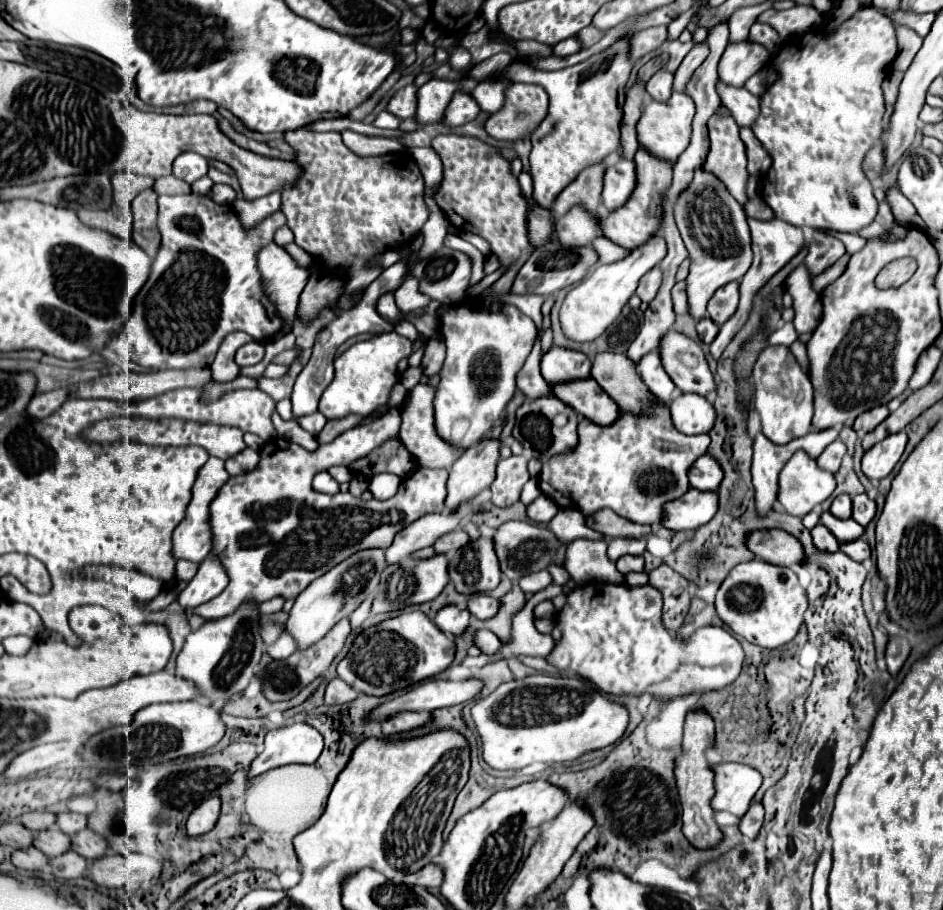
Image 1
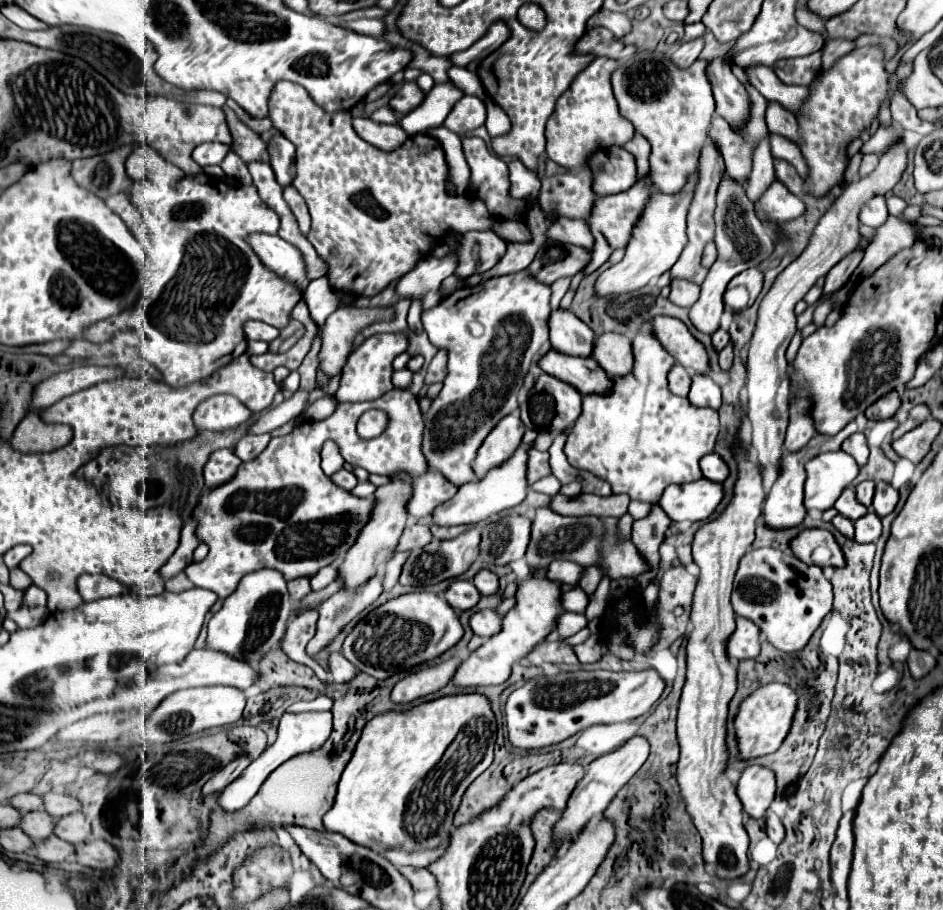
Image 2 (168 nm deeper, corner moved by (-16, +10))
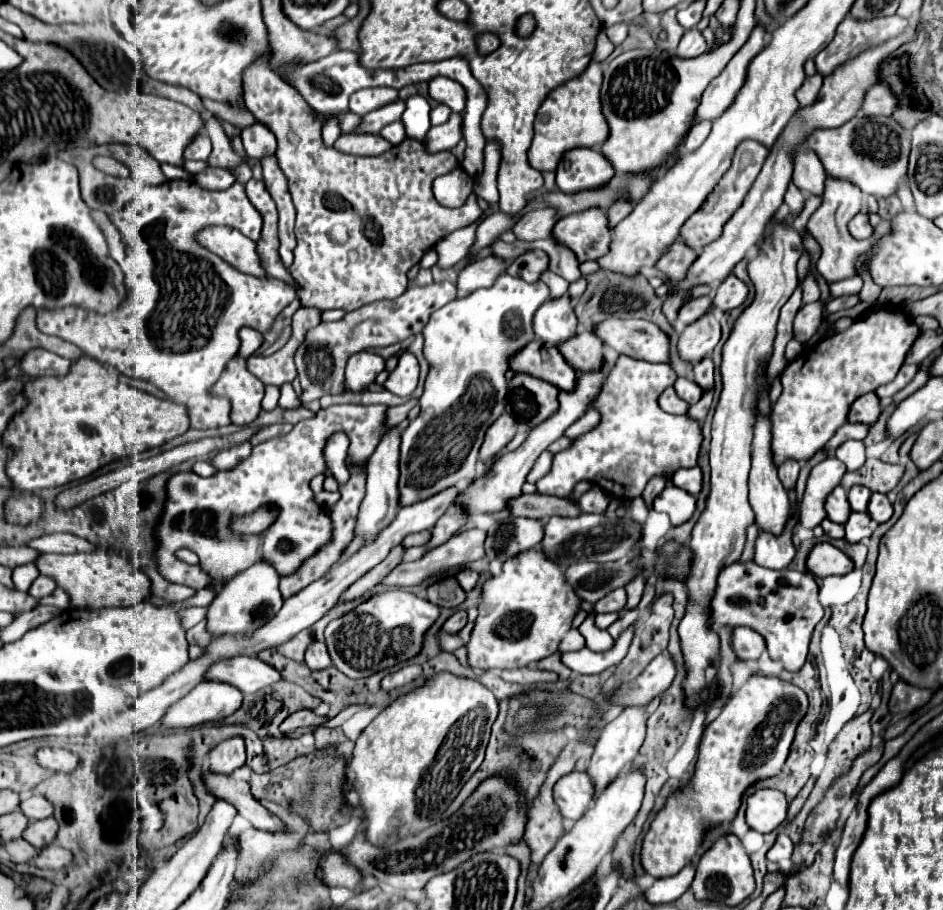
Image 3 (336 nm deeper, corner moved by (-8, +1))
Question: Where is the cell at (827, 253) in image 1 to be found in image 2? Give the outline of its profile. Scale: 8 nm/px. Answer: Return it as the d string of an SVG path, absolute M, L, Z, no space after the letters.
M854 249L852 253L848 253L848 257L840 259L828 273L826 273L826 281L824 281L824 293L832 293L836 289L840 289L850 275L854 273L854 269L858 267L858 263L862 261L864 249Z

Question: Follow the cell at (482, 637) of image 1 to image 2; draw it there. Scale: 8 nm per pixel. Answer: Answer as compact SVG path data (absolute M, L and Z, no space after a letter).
M484 609L484 611L478 611L470 617L470 627L476 635L488 639L488 637L500 633L500 621L502 621L502 617L496 611Z

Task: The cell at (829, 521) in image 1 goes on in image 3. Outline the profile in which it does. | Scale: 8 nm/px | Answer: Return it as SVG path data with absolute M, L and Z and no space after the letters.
M836 486L828 494L828 498L824 500L824 510L826 510L826 518L830 518L832 522L844 524L848 520L850 506L848 506L848 498L846 498L846 490L842 486Z

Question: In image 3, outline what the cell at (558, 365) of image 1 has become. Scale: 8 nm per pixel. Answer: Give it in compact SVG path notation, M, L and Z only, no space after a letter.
M568 294L546 300L534 314L536 336L542 342L552 342L554 346L572 338L576 334L576 324L578 320L570 306Z

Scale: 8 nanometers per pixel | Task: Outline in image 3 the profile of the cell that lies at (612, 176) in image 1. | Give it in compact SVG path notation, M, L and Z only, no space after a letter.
M572 148L562 156L560 166L556 168L556 186L566 194L574 194L576 190L602 186L612 174L612 164L606 162L598 150Z

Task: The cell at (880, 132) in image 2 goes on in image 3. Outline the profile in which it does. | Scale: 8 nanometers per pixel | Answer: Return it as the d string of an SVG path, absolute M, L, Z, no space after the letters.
M854 116L854 118L850 118L846 124L842 124L842 126L838 128L838 132L834 132L834 130L818 130L818 132L814 132L814 134L808 138L808 146L810 146L812 150L816 150L816 154L818 154L818 156L820 156L820 160L824 162L824 168L826 168L826 172L828 172L832 178L848 180L848 182L852 182L854 186L858 186L862 192L866 192L866 194L872 194L872 196L876 196L876 198L888 198L888 196L896 194L896 192L898 192L898 188L902 186L904 178L906 178L908 156L910 156L910 132L908 132L908 130L904 130L900 124L896 124L896 122L894 122L890 116Z

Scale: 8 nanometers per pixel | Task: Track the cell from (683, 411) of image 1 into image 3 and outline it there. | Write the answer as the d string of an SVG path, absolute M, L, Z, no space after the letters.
M678 378L678 380L674 382L674 390L676 390L676 394L678 394L682 400L686 400L688 404L698 402L700 396L702 396L702 390L696 386L696 382L686 380L686 378Z

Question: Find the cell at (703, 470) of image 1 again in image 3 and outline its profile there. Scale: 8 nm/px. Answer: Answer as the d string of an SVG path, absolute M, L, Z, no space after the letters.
M680 468L672 474L672 486L696 496L702 490L702 470L694 468Z

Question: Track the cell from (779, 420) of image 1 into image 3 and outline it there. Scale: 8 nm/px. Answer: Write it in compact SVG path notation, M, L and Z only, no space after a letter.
M786 462L784 466L778 468L778 478L780 478L782 486L786 488L786 492L790 492L796 486L798 470L800 470L800 464L796 464L796 462Z

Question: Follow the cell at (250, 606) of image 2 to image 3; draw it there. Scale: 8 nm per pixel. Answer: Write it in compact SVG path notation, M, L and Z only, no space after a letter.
M260 560L250 568L238 572L234 578L230 578L220 588L214 602L208 606L206 616L208 616L208 630L212 632L212 636L250 632L260 628L260 624L268 622L282 608L284 602L278 590L278 578L280 578L278 572L266 560Z

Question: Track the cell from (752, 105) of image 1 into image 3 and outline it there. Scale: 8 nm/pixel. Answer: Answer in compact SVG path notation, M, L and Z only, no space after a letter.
M800 146L796 152L796 162L794 162L794 174L792 174L792 184L796 184L802 192L822 196L824 194L824 182L828 174L814 150L808 146Z

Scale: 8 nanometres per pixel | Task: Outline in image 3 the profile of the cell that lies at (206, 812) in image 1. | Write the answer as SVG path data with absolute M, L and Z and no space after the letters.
M240 736L222 740L210 750L210 770L216 770L220 774L232 774L244 762L246 752L244 752L244 740Z

